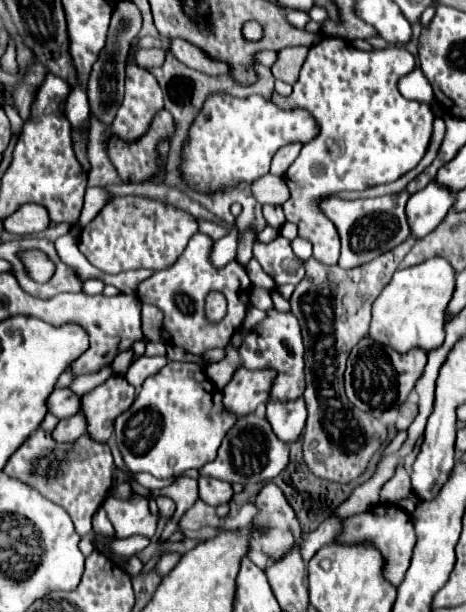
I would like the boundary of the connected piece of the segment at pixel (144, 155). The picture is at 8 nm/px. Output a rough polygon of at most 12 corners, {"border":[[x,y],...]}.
{"border":[[162,109],[137,142],[109,136],[107,153],[123,182],[159,172],[155,146],[173,134]]}

